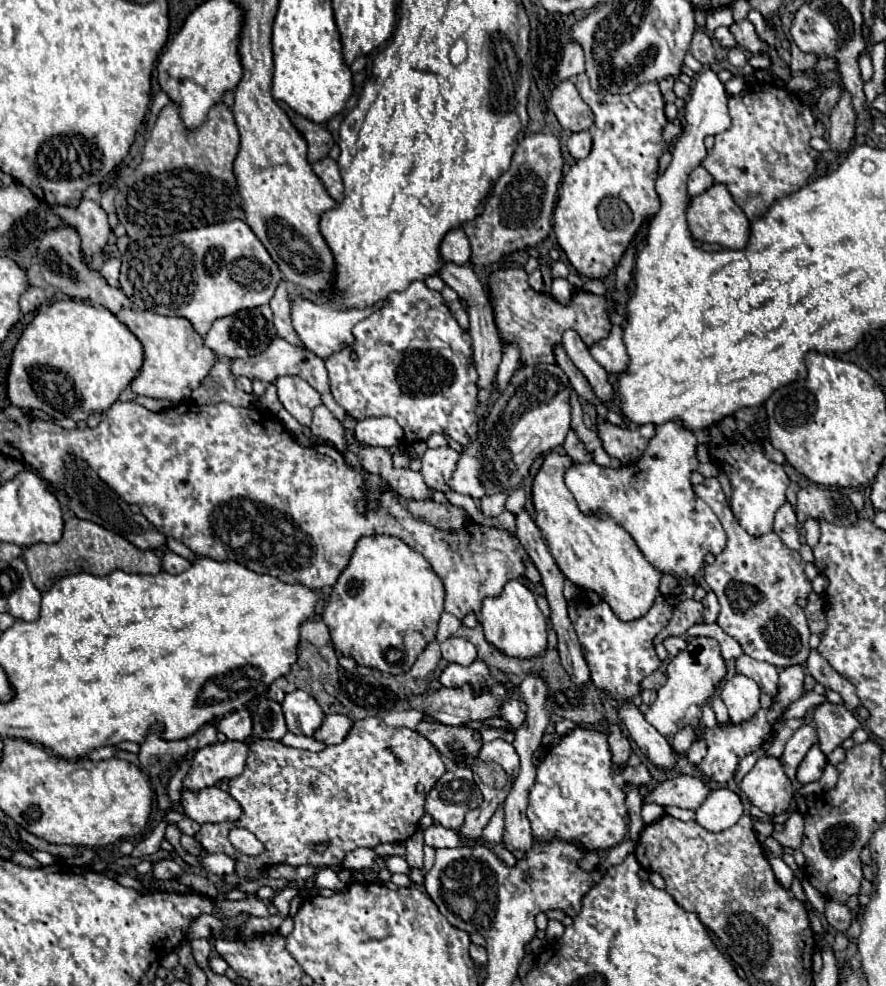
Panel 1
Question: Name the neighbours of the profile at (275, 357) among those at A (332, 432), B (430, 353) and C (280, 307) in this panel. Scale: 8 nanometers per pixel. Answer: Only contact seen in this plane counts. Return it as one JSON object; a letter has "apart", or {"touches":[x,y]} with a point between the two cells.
{"A":{"touches":[330,412]},"B":{"touches":[330,389]},"C":{"touches":[289,342]}}

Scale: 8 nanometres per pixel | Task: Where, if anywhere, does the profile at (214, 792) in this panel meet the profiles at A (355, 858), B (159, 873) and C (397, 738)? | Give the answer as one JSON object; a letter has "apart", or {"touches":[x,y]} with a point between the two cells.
{"A":"apart","B":"apart","C":{"touches":[228,821]}}

